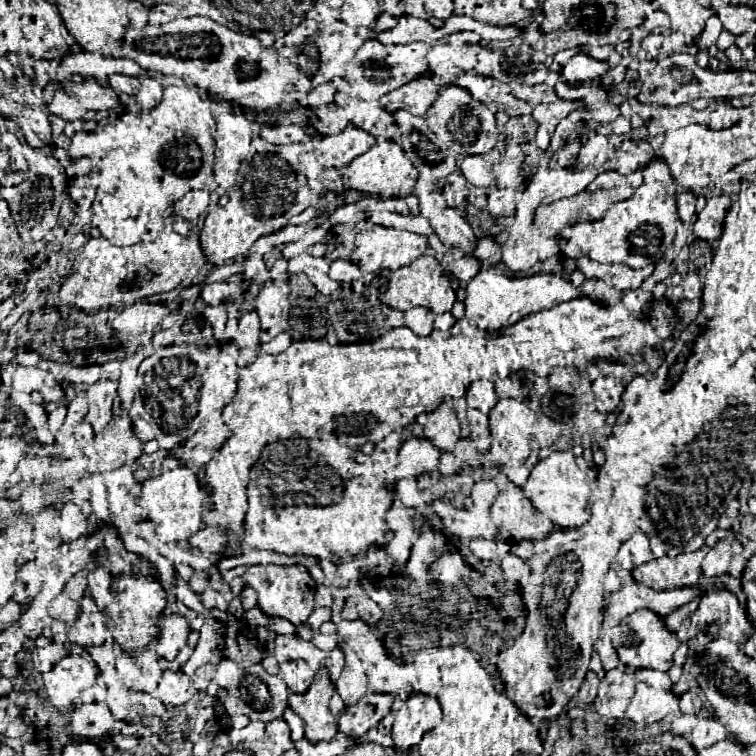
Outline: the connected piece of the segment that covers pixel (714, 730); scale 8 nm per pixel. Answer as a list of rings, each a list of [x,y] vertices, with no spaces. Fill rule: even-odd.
[[[700,719],[698,727],[690,733],[688,741],[696,751],[702,751],[710,745],[716,745],[716,741],[726,739],[726,729],[718,719]]]

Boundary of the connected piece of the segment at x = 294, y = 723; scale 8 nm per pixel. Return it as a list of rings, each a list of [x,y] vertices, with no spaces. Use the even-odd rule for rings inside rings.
[[[286,709],[284,715],[282,715],[282,719],[286,721],[286,725],[288,725],[288,729],[290,729],[290,739],[292,739],[292,743],[304,739],[306,727],[304,727],[304,721],[302,721],[298,715],[294,715],[290,709]]]

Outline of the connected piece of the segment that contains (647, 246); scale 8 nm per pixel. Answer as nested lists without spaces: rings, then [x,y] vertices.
[[[654,159],[644,167],[644,181],[626,201],[616,203],[600,221],[576,223],[558,239],[558,249],[568,259],[576,261],[584,255],[600,263],[624,263],[628,267],[644,267],[664,259],[674,233],[682,227],[676,207],[676,181],[672,169],[662,159]]]

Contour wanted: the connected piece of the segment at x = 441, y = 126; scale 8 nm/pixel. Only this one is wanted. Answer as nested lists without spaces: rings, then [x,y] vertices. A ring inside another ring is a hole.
[[[448,85],[440,99],[430,107],[428,115],[430,131],[436,135],[436,139],[444,145],[448,145],[454,153],[462,155],[484,155],[492,151],[498,143],[500,125],[496,123],[494,111],[490,111],[482,101],[472,97],[468,91],[464,91],[460,85]]]

